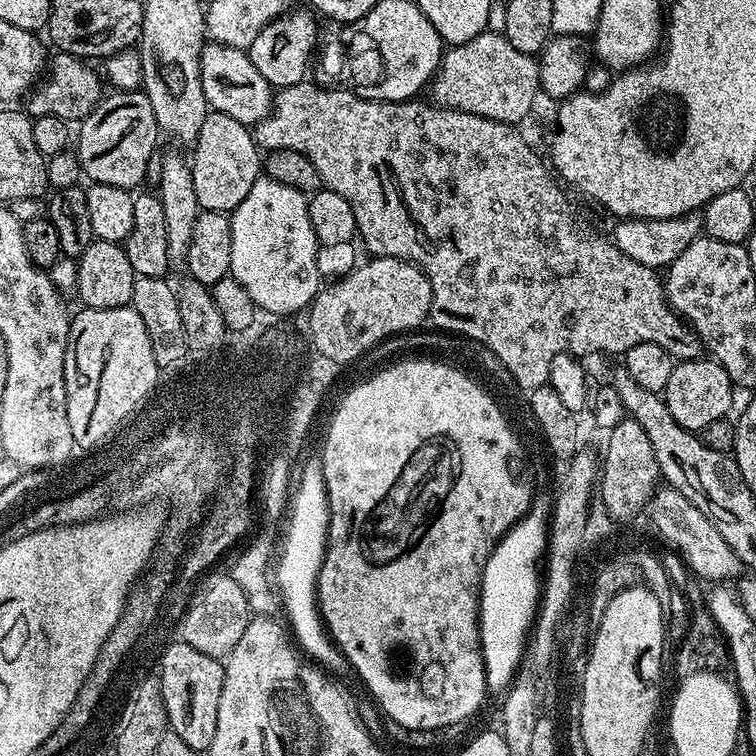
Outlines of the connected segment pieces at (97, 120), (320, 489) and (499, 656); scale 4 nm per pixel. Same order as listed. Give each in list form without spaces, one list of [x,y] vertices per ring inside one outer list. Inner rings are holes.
[[[112,90],[90,110],[90,114],[79,121],[80,137],[75,137],[74,151],[80,159],[81,173],[93,184],[118,186],[136,190],[141,187],[144,175],[148,172],[148,163],[152,160],[152,151],[156,148],[158,129],[150,98],[143,90]]]
[[[312,460],[302,464],[304,473],[300,476],[300,481],[295,481],[294,495],[290,500],[290,519],[287,521],[288,533],[285,534],[284,540],[282,536],[282,547],[278,552],[278,563],[274,568],[274,584],[278,589],[279,599],[282,601],[282,608],[288,611],[287,623],[290,625],[291,631],[294,633],[295,639],[298,641],[299,647],[313,661],[323,664],[332,664],[331,669],[337,676],[349,675],[350,667],[343,662],[338,662],[336,653],[332,653],[334,649],[333,639],[326,631],[325,625],[322,623],[322,617],[318,607],[318,597],[316,595],[316,583],[320,580],[320,567],[324,561],[324,552],[328,548],[328,491],[326,490],[326,482],[324,481],[324,463],[321,460]]]
[[[551,495],[535,500],[528,512],[500,539],[484,567],[484,579],[480,582],[480,647],[484,649],[484,683],[489,693],[503,693],[512,684],[520,668],[518,666],[520,655],[524,652],[524,635],[528,632],[532,615],[538,612],[538,601],[542,596],[541,564],[548,546],[553,507]]]

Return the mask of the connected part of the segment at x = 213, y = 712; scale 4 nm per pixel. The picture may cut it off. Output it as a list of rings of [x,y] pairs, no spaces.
[[[177,646],[165,656],[162,670],[162,692],[159,703],[166,706],[168,727],[186,746],[198,754],[207,753],[210,742],[214,742],[214,730],[218,730],[218,698],[222,698],[224,665],[218,660],[194,652],[193,647]]]

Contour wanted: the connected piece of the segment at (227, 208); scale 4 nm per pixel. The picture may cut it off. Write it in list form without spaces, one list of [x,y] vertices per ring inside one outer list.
[[[209,111],[191,152],[194,194],[198,194],[198,202],[205,212],[232,213],[242,198],[250,194],[250,186],[254,186],[254,182],[262,175],[262,152],[253,129],[230,118],[230,114]]]

